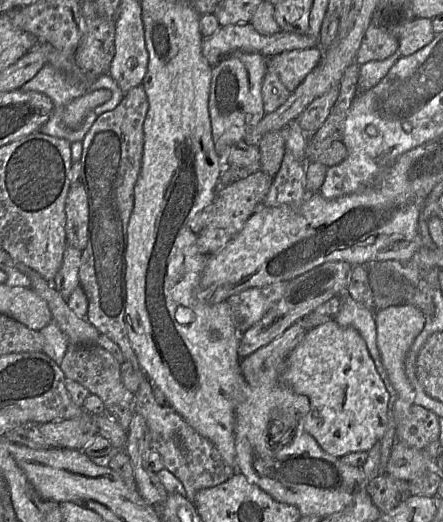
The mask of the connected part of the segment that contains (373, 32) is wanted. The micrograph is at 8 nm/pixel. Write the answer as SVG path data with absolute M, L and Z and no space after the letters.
M371 22L356 53L355 62L361 65L371 61L384 60L397 50L398 39Z

